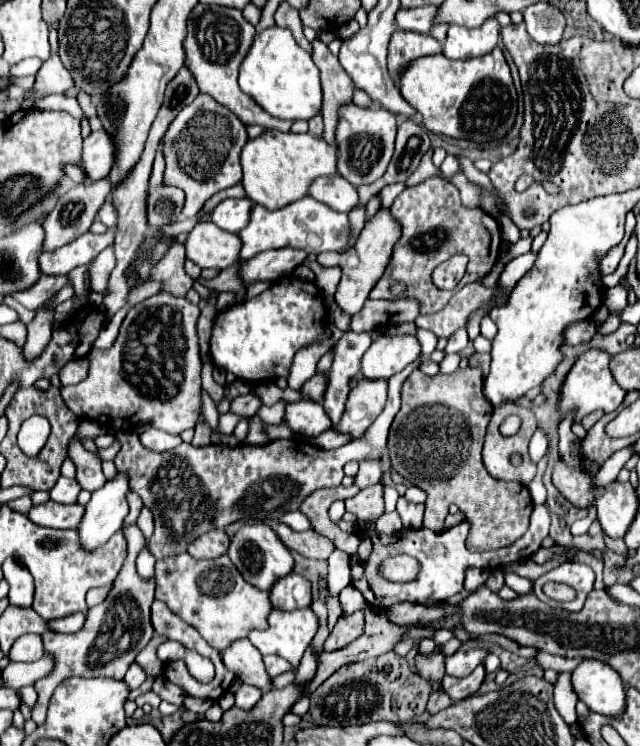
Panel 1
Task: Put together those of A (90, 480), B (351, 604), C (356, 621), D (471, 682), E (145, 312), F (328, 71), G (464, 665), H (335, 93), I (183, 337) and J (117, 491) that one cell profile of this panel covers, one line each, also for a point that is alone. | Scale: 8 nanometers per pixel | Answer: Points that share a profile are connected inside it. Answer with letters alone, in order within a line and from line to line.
A
B
C
D
E I
F H
G
J

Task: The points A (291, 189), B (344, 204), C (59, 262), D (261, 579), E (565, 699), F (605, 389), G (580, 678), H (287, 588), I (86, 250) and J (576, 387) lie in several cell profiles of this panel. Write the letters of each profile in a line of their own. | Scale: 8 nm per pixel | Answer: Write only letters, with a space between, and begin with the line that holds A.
A
B
C I
D
E
F J
G
H

